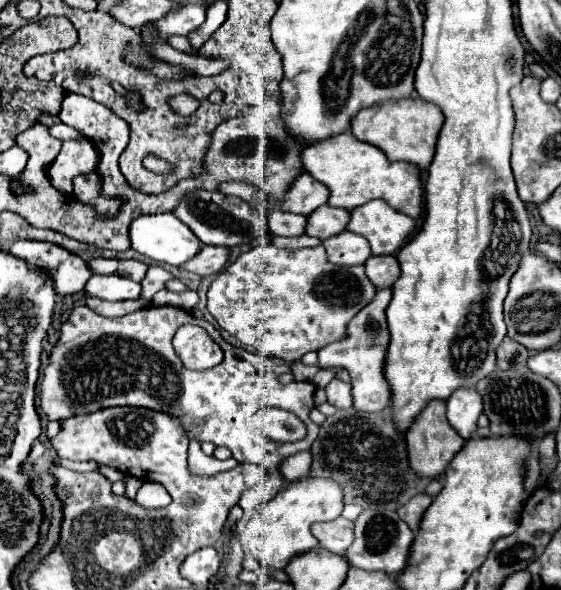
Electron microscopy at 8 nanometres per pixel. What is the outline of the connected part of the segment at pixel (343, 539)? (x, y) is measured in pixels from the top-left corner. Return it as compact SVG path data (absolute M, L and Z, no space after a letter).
M338 517L328 523L316 523L312 527L312 533L322 547L336 555L344 555L346 549L354 543L354 523L344 517Z

